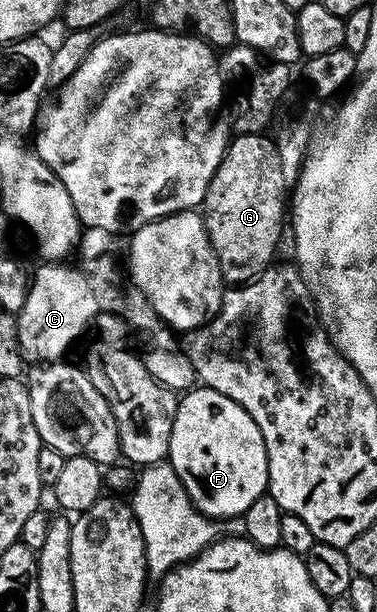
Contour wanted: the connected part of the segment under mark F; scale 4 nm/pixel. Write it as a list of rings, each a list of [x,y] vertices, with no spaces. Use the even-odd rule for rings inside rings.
[[[200,384],[176,403],[166,461],[174,468],[198,513],[217,520],[239,519],[246,512],[244,506],[238,508],[238,504],[246,500],[246,490],[240,480],[248,470],[256,470],[256,460],[252,468],[248,466],[248,458],[256,452],[258,444],[264,444],[262,432],[258,432],[258,424],[250,420],[248,413],[234,404],[234,400],[222,396],[222,392],[214,392],[209,386]]]

